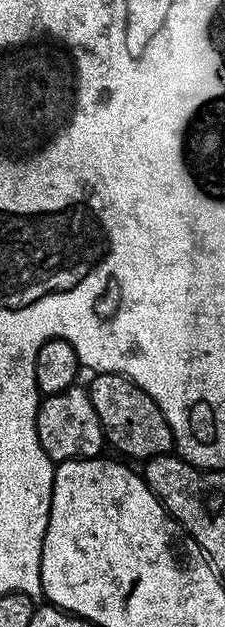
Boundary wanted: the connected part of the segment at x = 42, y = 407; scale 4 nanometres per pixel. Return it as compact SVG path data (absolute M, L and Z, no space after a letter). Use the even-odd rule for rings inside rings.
M74 384L61 393L49 393L39 402L36 410L36 430L42 451L54 463L78 461L85 457L99 457L105 452L106 442L98 411L90 403L87 388Z

